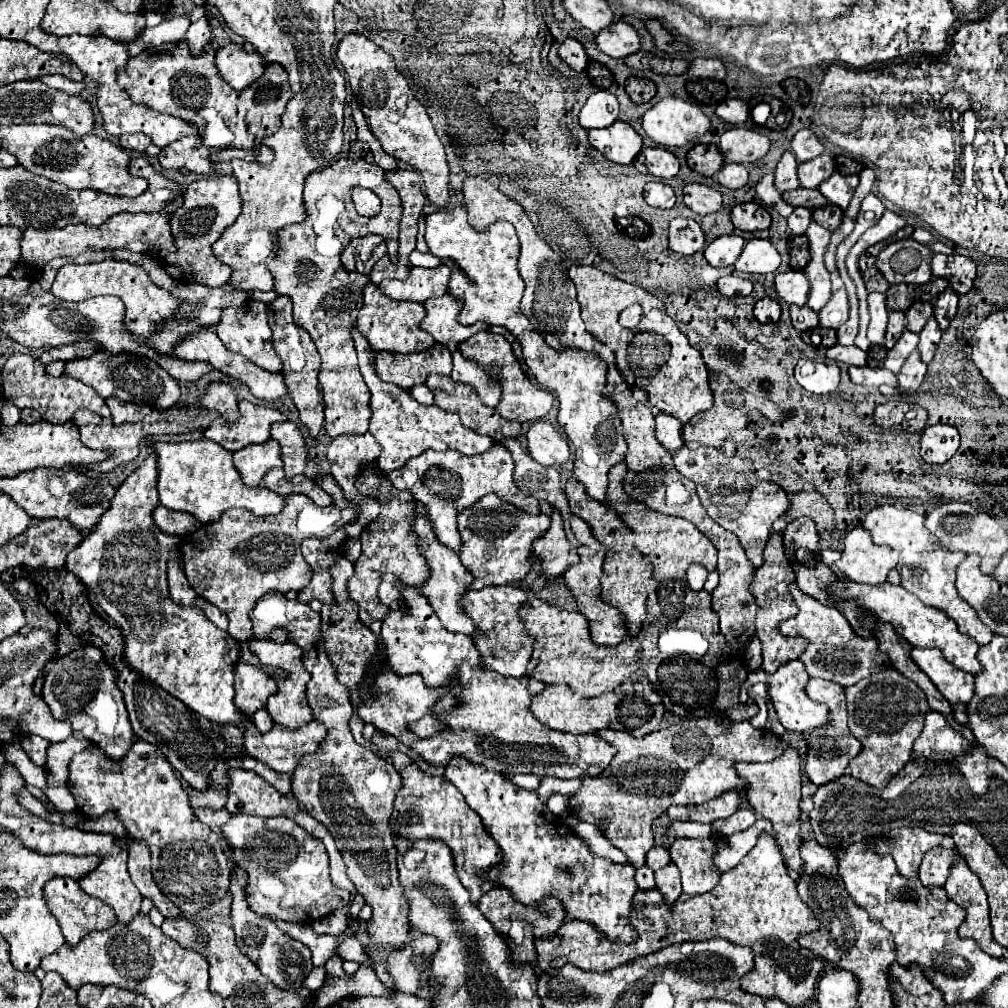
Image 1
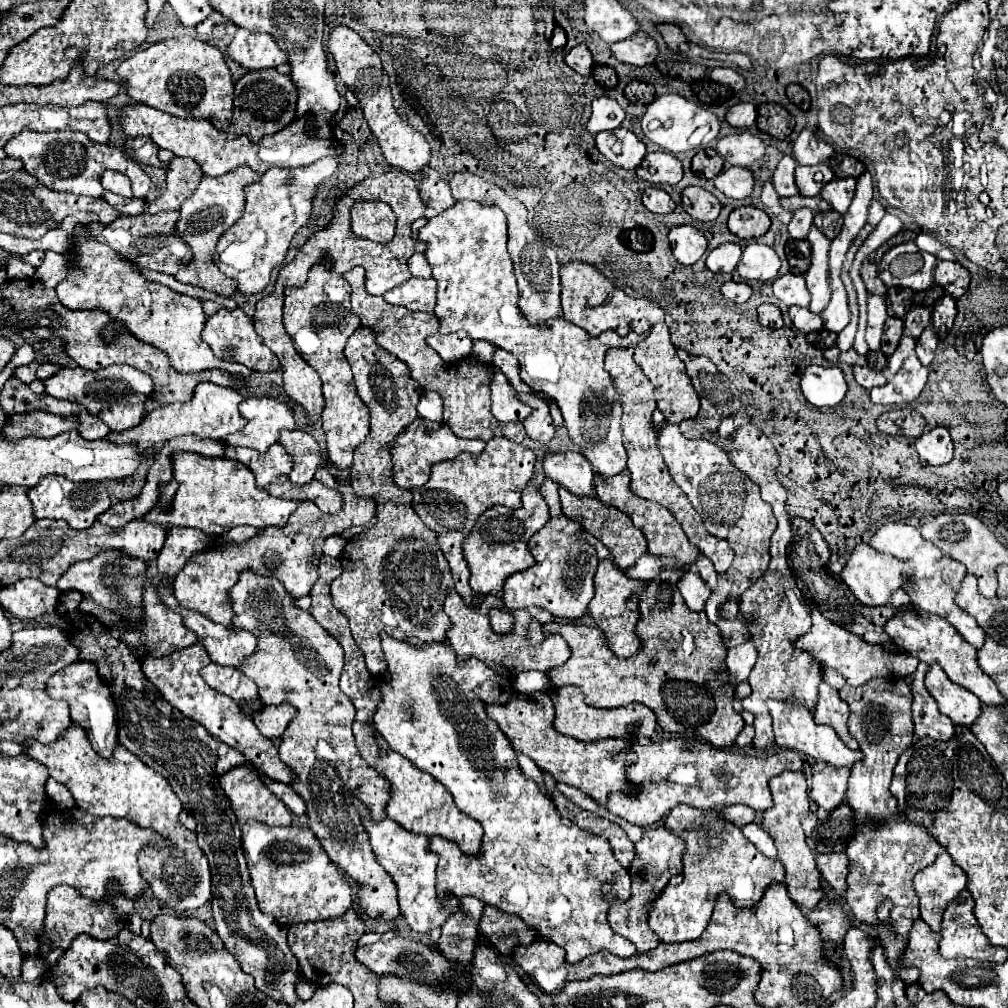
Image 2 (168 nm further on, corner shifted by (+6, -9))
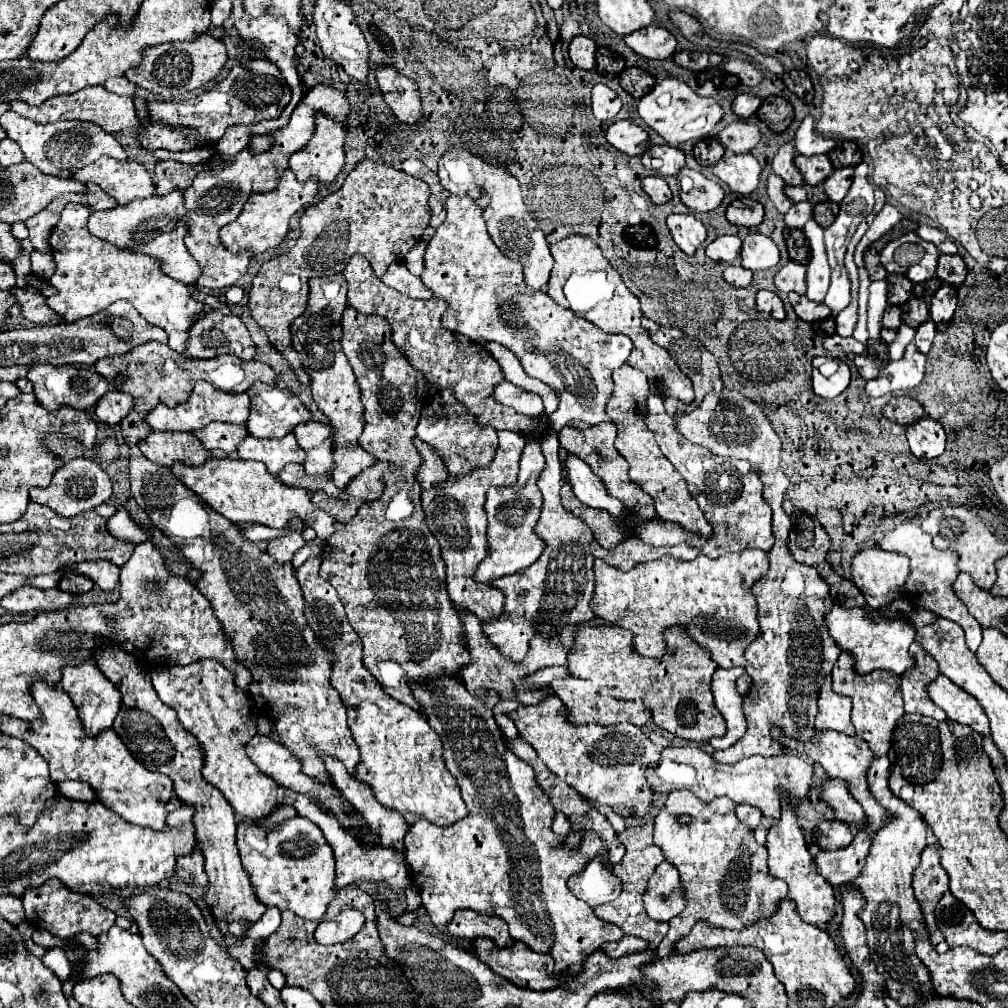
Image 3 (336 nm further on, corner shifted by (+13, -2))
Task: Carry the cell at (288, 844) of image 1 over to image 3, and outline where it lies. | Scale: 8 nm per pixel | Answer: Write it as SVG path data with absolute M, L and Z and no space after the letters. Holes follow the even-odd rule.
M305 817L283 821L277 829L265 831L255 823L237 825L237 847L245 871L253 881L259 901L267 907L293 911L309 921L319 921L335 897L335 859L321 829Z

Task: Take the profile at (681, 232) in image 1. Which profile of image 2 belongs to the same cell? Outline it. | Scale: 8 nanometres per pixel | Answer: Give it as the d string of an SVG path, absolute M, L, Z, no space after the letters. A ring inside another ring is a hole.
M674 226L668 232L672 254L680 264L694 264L706 252L706 238L694 226Z

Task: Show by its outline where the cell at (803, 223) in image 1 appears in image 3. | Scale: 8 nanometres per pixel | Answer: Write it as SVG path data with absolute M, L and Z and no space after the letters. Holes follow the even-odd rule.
M793 203L793 207L785 213L785 223L793 229L803 229L803 225L811 219L813 205L811 203Z

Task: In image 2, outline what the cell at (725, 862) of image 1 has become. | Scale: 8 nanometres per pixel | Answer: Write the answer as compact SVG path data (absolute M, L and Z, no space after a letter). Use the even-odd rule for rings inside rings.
M676 806L668 818L666 828L686 840L684 880L678 886L666 886L656 898L648 923L658 930L660 940L696 940L710 922L714 900L718 892L726 890L736 906L752 906L764 894L764 888L776 880L784 882L784 866L780 860L764 856L738 826L722 820L716 810L696 810L690 806Z

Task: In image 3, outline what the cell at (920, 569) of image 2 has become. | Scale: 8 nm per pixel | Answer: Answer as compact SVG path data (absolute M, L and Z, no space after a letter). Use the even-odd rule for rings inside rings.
M897 527L897 529L893 529L881 541L881 549L893 551L893 553L901 553L901 555L907 555L911 559L911 575L909 575L909 581L907 581L909 595L921 607L925 607L929 611L935 611L941 617L947 617L947 619L959 623L963 627L965 635L967 635L967 647L971 651L977 651L977 647L981 643L981 625L967 611L965 603L953 591L953 583L955 583L955 579L959 575L957 553L953 553L950 549L947 551L937 551L931 545L931 537L921 527Z

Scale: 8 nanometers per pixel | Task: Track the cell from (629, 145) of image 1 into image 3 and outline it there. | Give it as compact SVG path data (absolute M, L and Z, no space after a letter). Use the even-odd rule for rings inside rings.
M615 121L607 129L607 141L627 153L627 155L641 155L649 149L649 135L643 127L635 125L633 121Z

